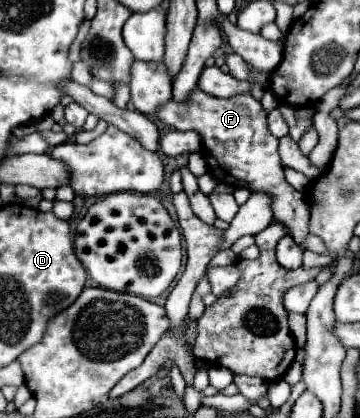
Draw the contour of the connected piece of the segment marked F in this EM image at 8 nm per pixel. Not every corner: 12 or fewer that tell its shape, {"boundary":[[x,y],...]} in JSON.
{"boundary":[[193,89],[155,111],[203,137],[209,173],[271,197],[301,245],[307,201],[283,177],[279,141],[251,93]]}

